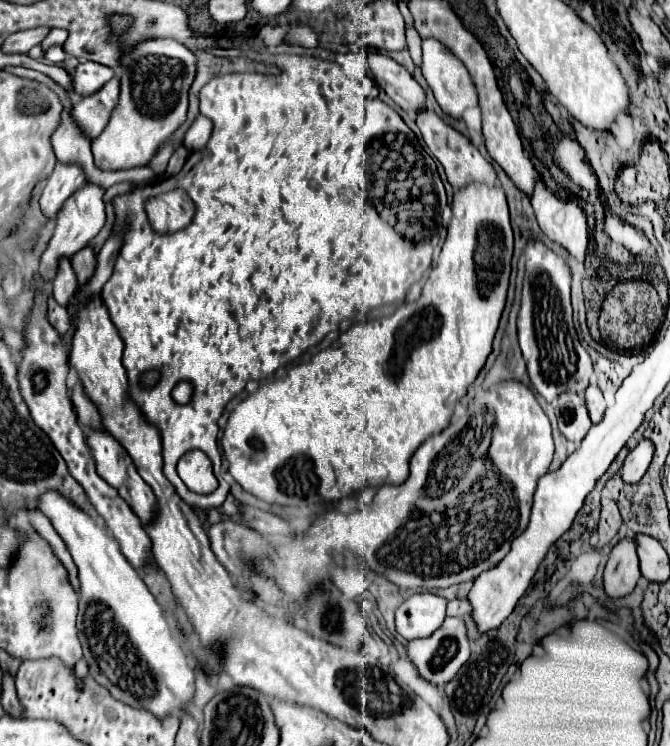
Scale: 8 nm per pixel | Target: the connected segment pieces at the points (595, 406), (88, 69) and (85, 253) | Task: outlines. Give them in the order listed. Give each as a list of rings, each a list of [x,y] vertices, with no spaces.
[[[589,384],[587,388],[587,408],[589,408],[589,414],[591,414],[591,422],[601,422],[603,418],[603,412],[605,412],[605,398],[599,390],[597,384]]]
[[[81,62],[71,76],[71,86],[77,96],[85,98],[97,92],[103,84],[107,84],[113,74],[115,72],[109,66],[103,66],[99,62]]]
[[[91,246],[81,248],[75,256],[71,256],[71,260],[69,260],[69,262],[71,262],[73,270],[75,270],[77,286],[79,286],[79,288],[81,288],[81,286],[85,286],[85,284],[91,280],[91,276],[93,276],[96,268],[96,256],[93,254]]]

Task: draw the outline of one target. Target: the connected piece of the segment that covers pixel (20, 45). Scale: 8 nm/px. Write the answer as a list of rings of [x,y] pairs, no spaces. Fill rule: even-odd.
[[[37,26],[37,28],[29,28],[29,30],[21,30],[21,32],[9,34],[9,36],[5,38],[3,52],[27,54],[33,46],[39,46],[49,32],[51,32],[51,28],[47,28],[47,26]]]

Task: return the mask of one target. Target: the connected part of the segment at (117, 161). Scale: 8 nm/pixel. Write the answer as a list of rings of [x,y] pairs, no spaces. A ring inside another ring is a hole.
[[[171,38],[147,40],[123,56],[119,104],[105,130],[91,144],[95,166],[101,170],[147,166],[159,144],[185,122],[187,92],[195,80],[195,72],[197,54]]]

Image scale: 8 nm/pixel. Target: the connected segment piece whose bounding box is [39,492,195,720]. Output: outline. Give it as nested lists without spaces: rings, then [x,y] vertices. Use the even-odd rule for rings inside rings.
[[[45,492],[39,498],[39,510],[51,518],[55,530],[67,544],[67,550],[71,552],[79,572],[81,600],[79,600],[77,630],[83,646],[83,658],[89,664],[89,674],[97,680],[97,684],[107,688],[111,696],[115,696],[115,700],[131,708],[143,708],[153,716],[157,716],[159,720],[187,710],[193,704],[195,696],[195,668],[189,662],[187,654],[183,652],[179,640],[175,638],[171,624],[167,622],[155,596],[147,590],[139,572],[119,552],[119,544],[113,538],[107,538],[87,512],[79,510],[59,492]]]

